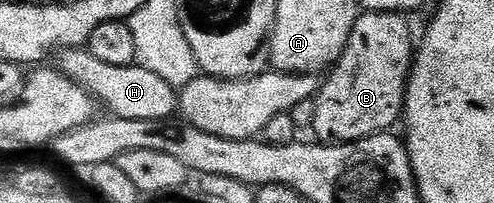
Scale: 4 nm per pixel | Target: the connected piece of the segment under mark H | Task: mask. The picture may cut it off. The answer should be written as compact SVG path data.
M70 49L60 52L59 69L71 81L88 91L110 116L127 121L159 121L172 119L179 111L179 91L151 69L139 66L106 65L88 49Z

